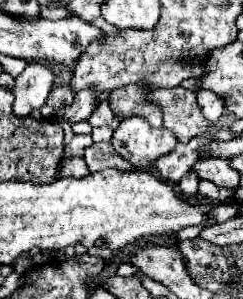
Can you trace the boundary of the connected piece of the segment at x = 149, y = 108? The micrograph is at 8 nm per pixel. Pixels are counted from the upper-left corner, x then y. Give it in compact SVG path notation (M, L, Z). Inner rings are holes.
M123 87L121 91L111 91L107 97L113 115L119 119L127 119L133 115L149 119L151 127L161 127L161 111L153 107L153 103L145 103L145 91L137 91L137 87Z

